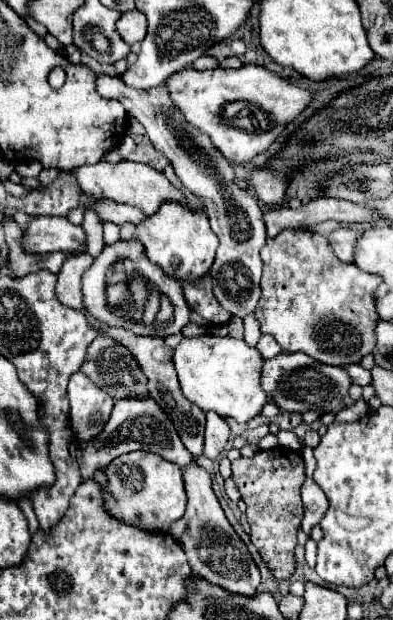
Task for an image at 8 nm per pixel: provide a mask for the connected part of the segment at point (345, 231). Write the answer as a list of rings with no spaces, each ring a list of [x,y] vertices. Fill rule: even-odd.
[[[338,227],[328,235],[328,245],[332,247],[334,255],[340,261],[352,261],[354,255],[354,241],[358,237],[358,231],[352,227]]]

